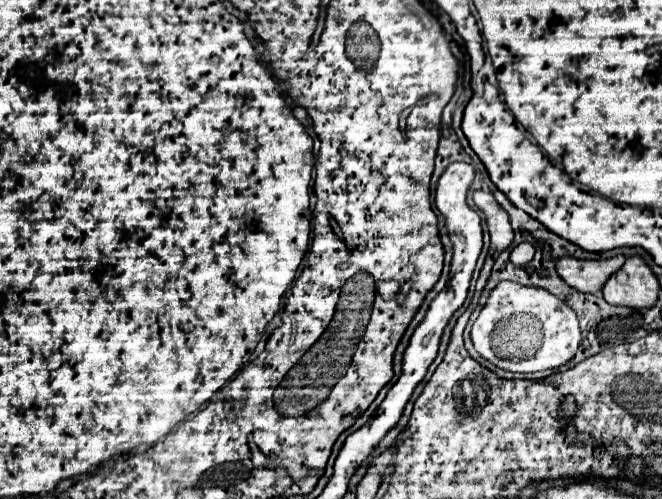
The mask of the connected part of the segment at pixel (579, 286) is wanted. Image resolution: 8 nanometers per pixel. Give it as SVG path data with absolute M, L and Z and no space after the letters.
M566 256L556 262L556 270L566 280L568 286L586 294L594 294L602 290L606 280L614 272L618 272L624 262L626 256L612 256L608 260L578 260Z

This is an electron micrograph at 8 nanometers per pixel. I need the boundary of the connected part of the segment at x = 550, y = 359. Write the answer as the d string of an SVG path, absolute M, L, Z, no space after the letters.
M500 282L490 292L470 336L482 358L502 370L522 374L564 366L574 358L582 340L576 312L570 306L544 288L522 286L516 282Z

